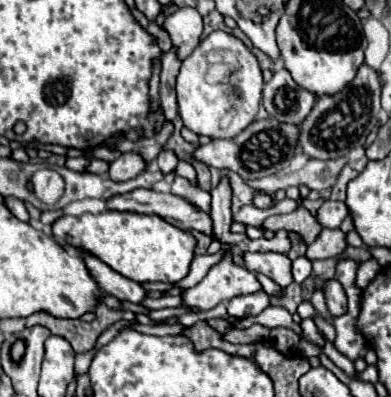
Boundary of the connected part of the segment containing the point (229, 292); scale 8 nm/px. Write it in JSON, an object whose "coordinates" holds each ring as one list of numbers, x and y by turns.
{"coordinates":[[227,254,225,260,215,264,197,286,183,292,183,302,199,310,211,310,221,302,261,290,263,286,259,284,257,276,243,266,235,266]]}

